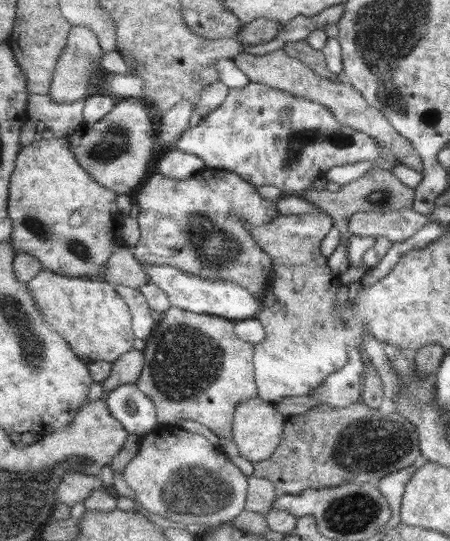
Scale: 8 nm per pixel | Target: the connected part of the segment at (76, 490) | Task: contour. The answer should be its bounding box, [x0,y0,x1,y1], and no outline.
[56,472,105,506]

